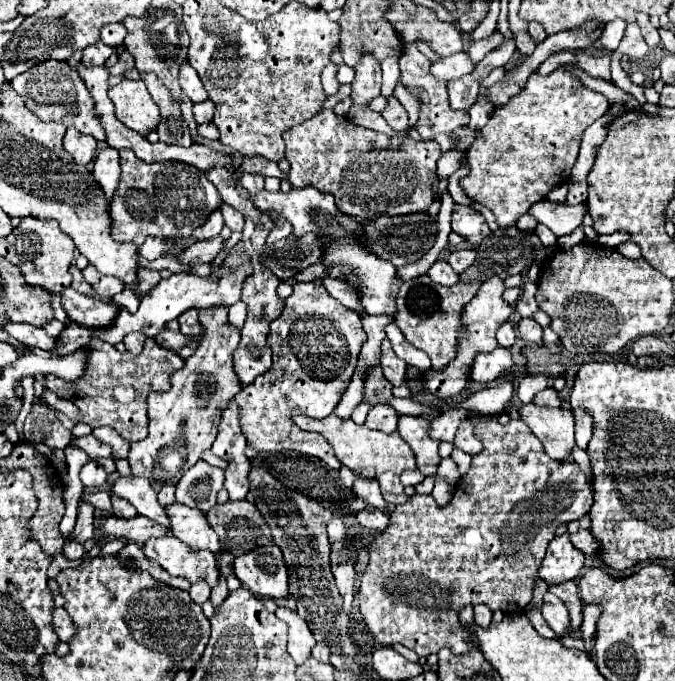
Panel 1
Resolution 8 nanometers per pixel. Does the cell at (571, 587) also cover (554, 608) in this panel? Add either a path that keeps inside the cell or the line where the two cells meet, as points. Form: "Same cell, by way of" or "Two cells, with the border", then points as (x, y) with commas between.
Two cells, with the border (548, 591), (552, 592), (557, 598), (560, 598), (565, 603), (565, 606), (567, 606), (572, 631)

